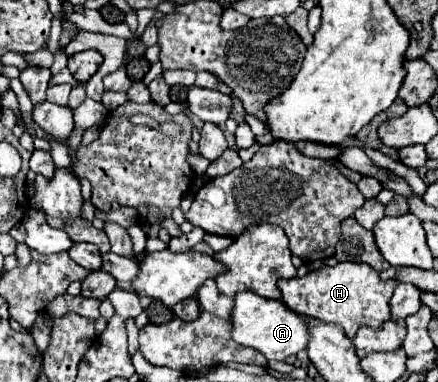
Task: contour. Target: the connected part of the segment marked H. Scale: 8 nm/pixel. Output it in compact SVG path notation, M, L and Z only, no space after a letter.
M337 263L335 267L319 267L315 271L309 271L305 277L293 277L293 279L279 279L277 287L281 291L283 303L307 317L321 319L325 323L337 323L343 327L347 337L355 335L355 329L361 325L371 325L377 329L377 325L383 325L389 319L389 299L395 289L397 281L379 281L379 275L375 269L363 263Z

